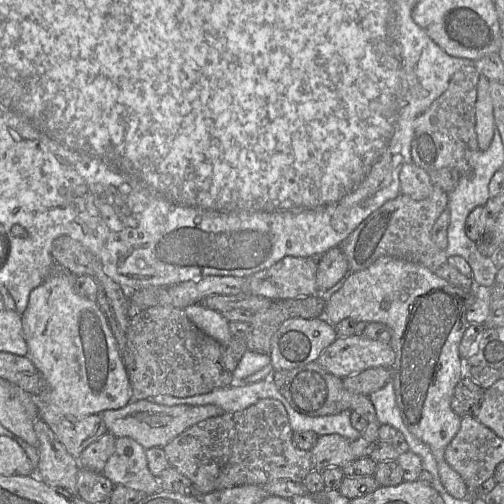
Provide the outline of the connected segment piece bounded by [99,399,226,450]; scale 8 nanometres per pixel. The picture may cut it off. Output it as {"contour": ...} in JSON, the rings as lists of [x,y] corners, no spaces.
{"contour":[[[151,399],[132,400],[125,407],[107,410],[99,415],[105,423],[108,433],[117,437],[129,437],[137,441],[146,450],[153,447],[163,448],[187,428],[205,419],[223,415],[224,410],[215,405],[176,405],[164,406]]]}

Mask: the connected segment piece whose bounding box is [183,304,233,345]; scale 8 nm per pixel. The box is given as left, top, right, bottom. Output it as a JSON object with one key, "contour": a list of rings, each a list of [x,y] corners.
{"contour":[[[193,304],[183,310],[198,329],[221,345],[225,345],[232,340],[233,336],[229,330],[229,320],[221,312],[207,308],[202,304]]]}

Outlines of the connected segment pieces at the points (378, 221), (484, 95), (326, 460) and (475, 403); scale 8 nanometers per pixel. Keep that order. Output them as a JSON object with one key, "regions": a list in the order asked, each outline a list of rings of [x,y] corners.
{"regions":[[[[439,186],[423,200],[400,194],[371,213],[338,247],[345,255],[348,269],[353,272],[368,268],[381,257],[393,257],[421,264],[434,273],[447,262],[446,252],[431,239],[431,230],[440,214],[447,208],[448,194]]],[[[480,74],[475,103],[475,132],[479,150],[484,151],[488,149],[495,129],[493,103],[489,92],[489,79]]],[[[339,434],[319,436],[310,450],[314,470],[322,472],[329,467],[343,468],[355,458],[351,451],[351,442]]],[[[463,376],[454,389],[452,410],[460,417],[476,416],[485,390],[470,376]]]]}

